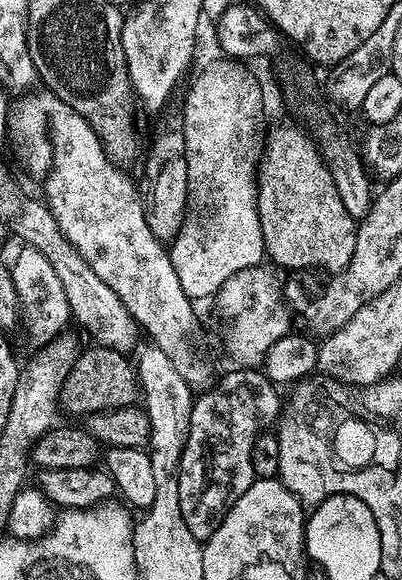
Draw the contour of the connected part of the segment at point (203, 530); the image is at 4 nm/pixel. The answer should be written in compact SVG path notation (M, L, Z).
M231 368L221 378L202 393L205 395L194 399L187 443L179 461L181 516L185 516L185 528L193 532L200 544L213 536L233 504L257 479L251 459L255 437L259 426L267 426L271 421L272 425L281 412L279 390L262 369Z

